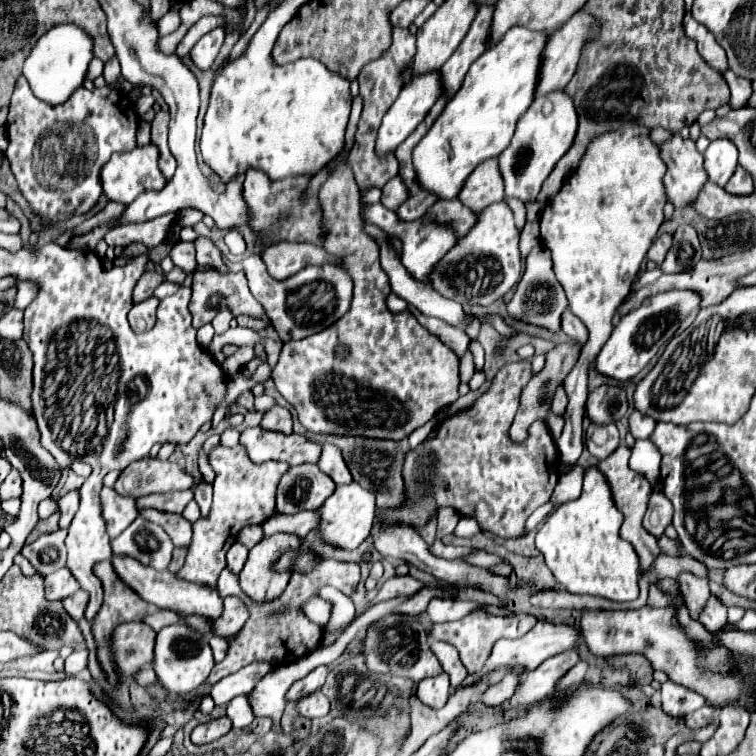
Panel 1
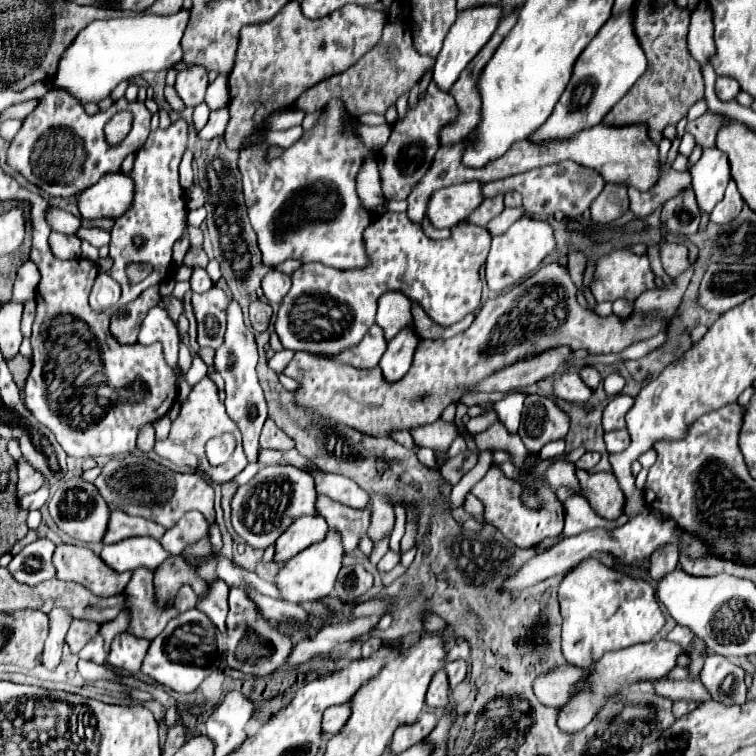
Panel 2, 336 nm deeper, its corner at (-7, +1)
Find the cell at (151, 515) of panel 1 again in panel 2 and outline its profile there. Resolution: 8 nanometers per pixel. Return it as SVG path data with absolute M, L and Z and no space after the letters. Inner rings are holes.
M220 579L210 585L204 599L196 605L202 613L210 617L210 621L220 629L226 631L226 613L228 613L228 585Z

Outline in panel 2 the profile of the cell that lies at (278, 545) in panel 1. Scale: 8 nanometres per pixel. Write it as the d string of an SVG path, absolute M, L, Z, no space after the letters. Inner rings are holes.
M304 515L296 519L278 539L276 539L276 555L274 561L284 563L308 545L322 541L328 533L328 525L320 515Z

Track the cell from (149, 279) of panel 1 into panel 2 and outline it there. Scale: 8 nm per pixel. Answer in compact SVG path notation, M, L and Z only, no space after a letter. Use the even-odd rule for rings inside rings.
M158 287L146 289L136 301L126 305L126 311L122 307L114 313L114 319L110 321L110 335L120 341L120 345L134 345L138 337L140 323L144 321L146 313L160 303L160 293Z

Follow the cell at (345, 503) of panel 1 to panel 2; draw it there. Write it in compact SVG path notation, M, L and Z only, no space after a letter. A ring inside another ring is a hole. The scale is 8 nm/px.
M328 531L324 541L310 545L300 555L288 559L280 567L274 583L280 591L280 599L288 603L306 603L306 601L318 601L322 597L328 597L334 589L338 571L342 567L342 555L344 555L344 549L340 543L340 535L336 531Z

